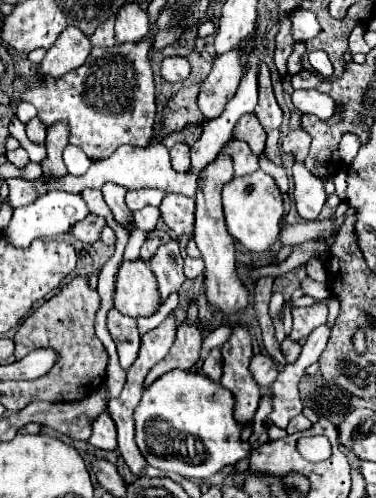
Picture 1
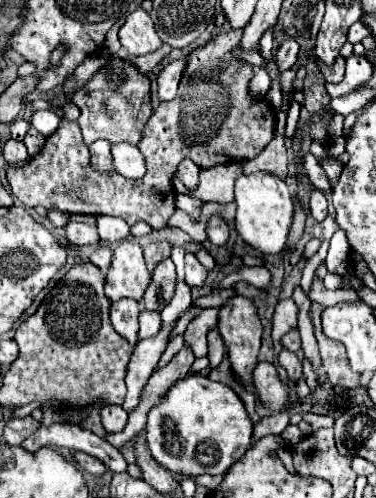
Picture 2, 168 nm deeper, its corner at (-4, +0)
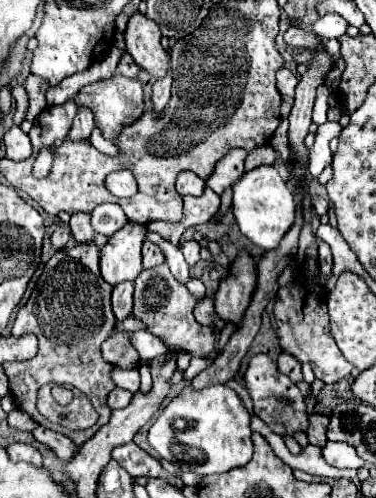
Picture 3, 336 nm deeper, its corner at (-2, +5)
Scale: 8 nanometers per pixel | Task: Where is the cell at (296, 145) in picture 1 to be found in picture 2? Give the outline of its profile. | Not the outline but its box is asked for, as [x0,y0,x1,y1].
[305,152,331,190]

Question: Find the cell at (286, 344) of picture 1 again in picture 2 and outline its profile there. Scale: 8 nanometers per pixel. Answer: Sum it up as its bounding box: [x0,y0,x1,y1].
[279,350,301,382]

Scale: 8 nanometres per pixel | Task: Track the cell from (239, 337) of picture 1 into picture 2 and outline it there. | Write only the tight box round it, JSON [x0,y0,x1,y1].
[219,296,261,384]

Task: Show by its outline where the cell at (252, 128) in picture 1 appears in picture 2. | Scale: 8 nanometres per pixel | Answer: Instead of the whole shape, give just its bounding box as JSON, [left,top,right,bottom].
[7,30,275,230]

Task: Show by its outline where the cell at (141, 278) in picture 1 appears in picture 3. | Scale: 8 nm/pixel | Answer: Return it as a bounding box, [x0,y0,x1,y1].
[101,223,147,285]

